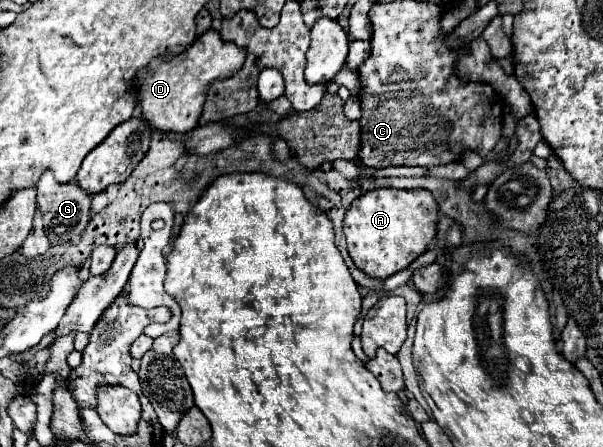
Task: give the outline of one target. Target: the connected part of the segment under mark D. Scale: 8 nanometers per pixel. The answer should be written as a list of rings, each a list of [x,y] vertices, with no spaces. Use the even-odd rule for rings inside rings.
[[[207,29],[183,53],[173,57],[159,57],[147,71],[139,73],[139,107],[141,115],[161,131],[187,133],[197,127],[205,95],[213,81],[227,79],[243,67],[247,49],[233,41],[223,41],[215,29]]]

